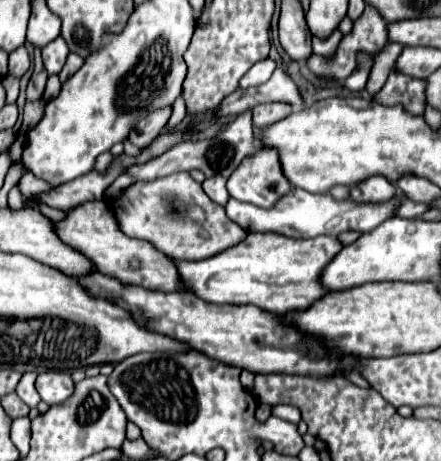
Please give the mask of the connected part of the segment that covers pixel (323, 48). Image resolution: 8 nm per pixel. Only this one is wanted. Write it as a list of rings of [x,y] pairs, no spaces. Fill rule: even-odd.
[[[335,30],[327,40],[313,38],[313,54],[323,56],[323,58],[327,58],[327,60],[331,60],[331,58],[335,56],[335,50],[337,50],[337,46],[339,46],[341,38],[343,38],[343,34],[341,34],[339,30]]]

